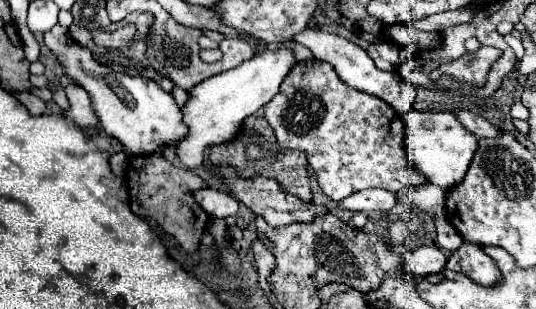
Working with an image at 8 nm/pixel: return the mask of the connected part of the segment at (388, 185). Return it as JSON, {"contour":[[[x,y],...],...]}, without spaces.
{"contour":[[[310,59],[310,61],[296,63],[292,71],[286,75],[286,79],[282,81],[280,93],[264,107],[264,117],[268,119],[282,147],[302,149],[306,153],[308,165],[314,169],[320,189],[332,201],[340,201],[368,187],[382,187],[386,191],[398,193],[404,187],[416,187],[426,183],[426,177],[414,171],[408,161],[408,153],[404,149],[402,117],[382,99],[344,85],[344,81],[336,77],[336,71],[332,69],[332,65],[324,61]]]}

